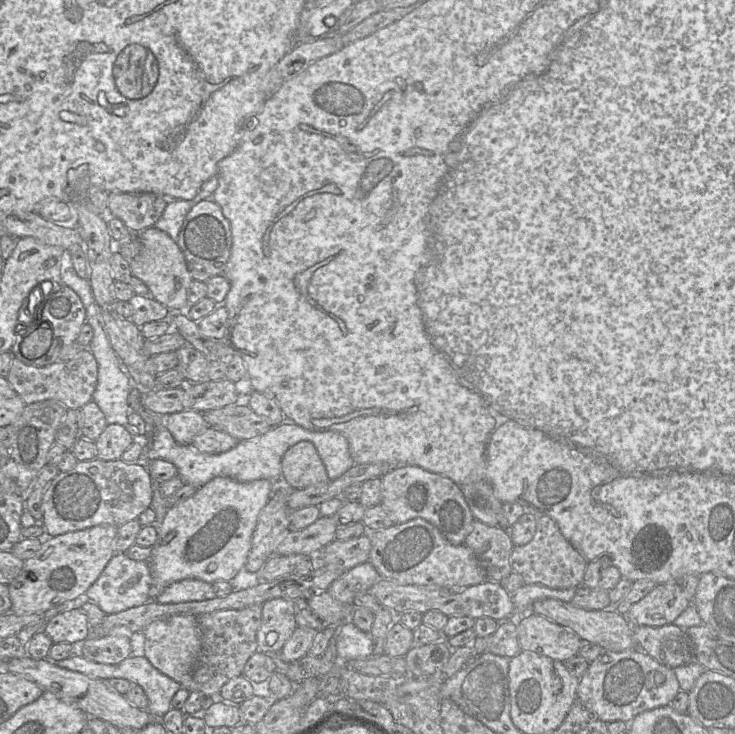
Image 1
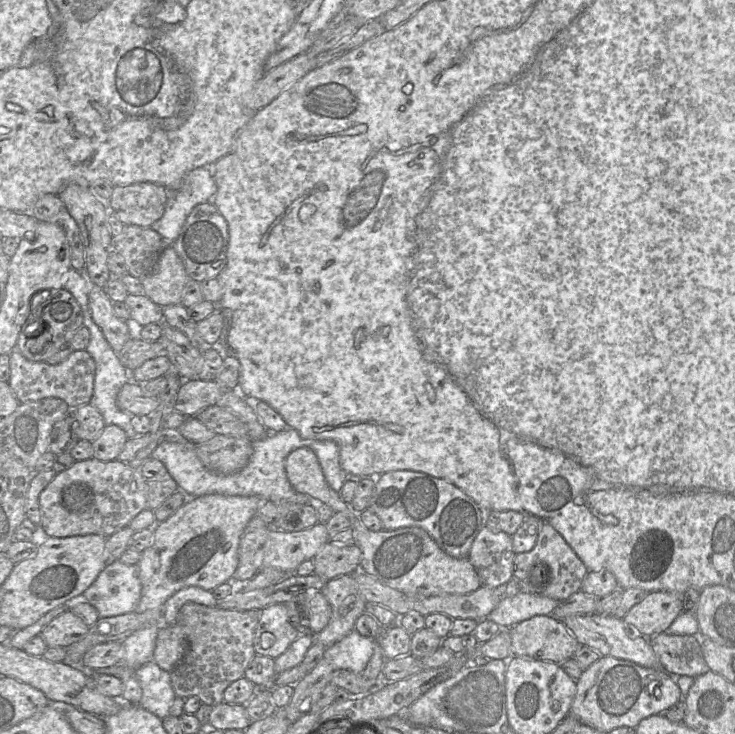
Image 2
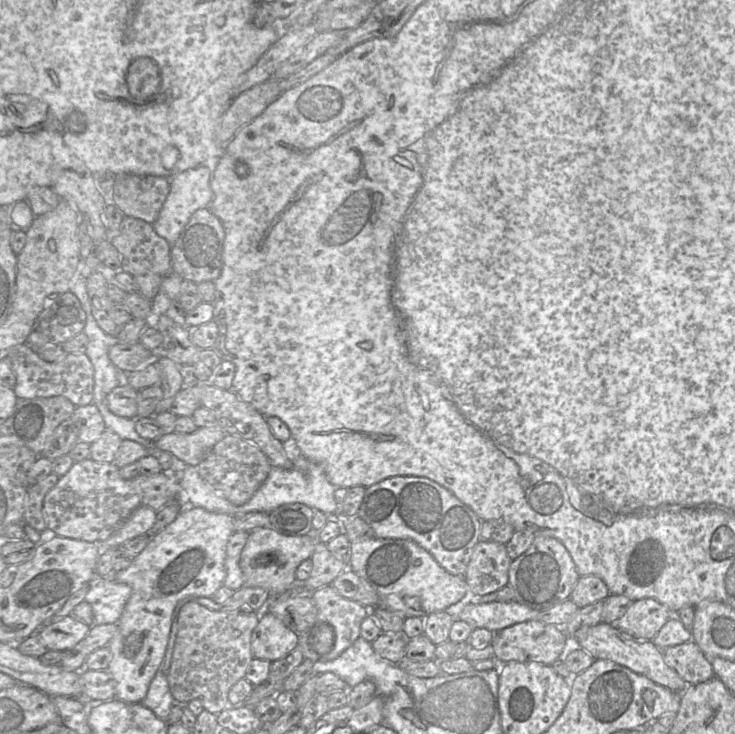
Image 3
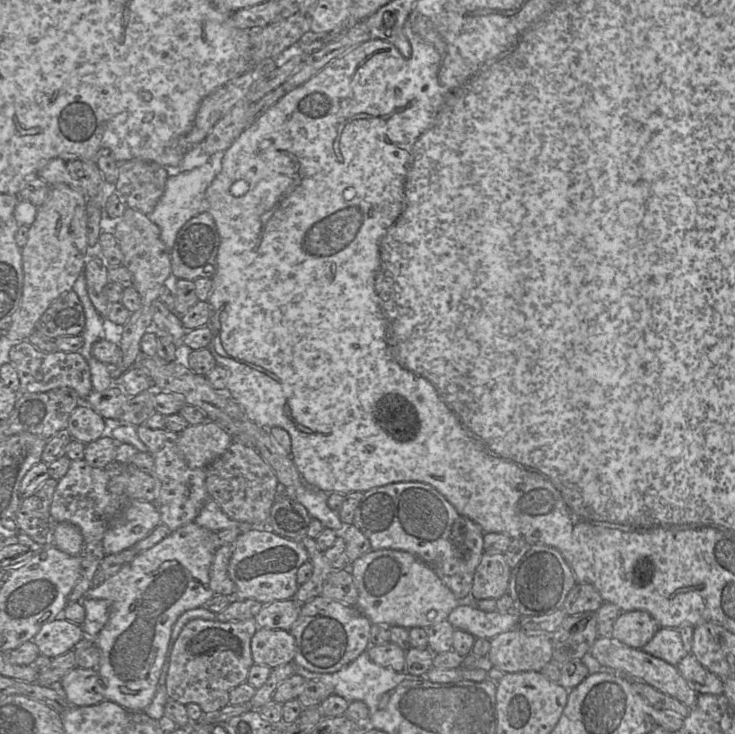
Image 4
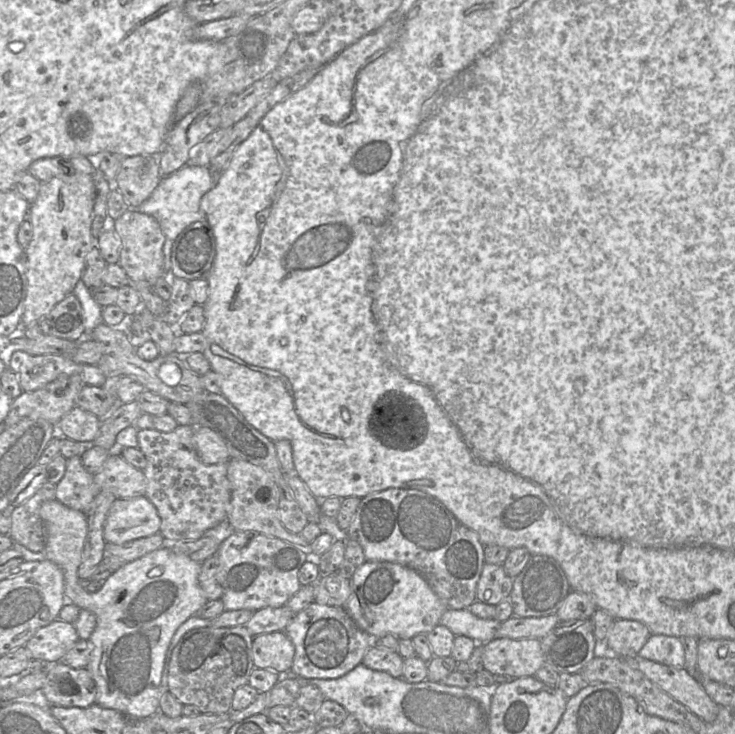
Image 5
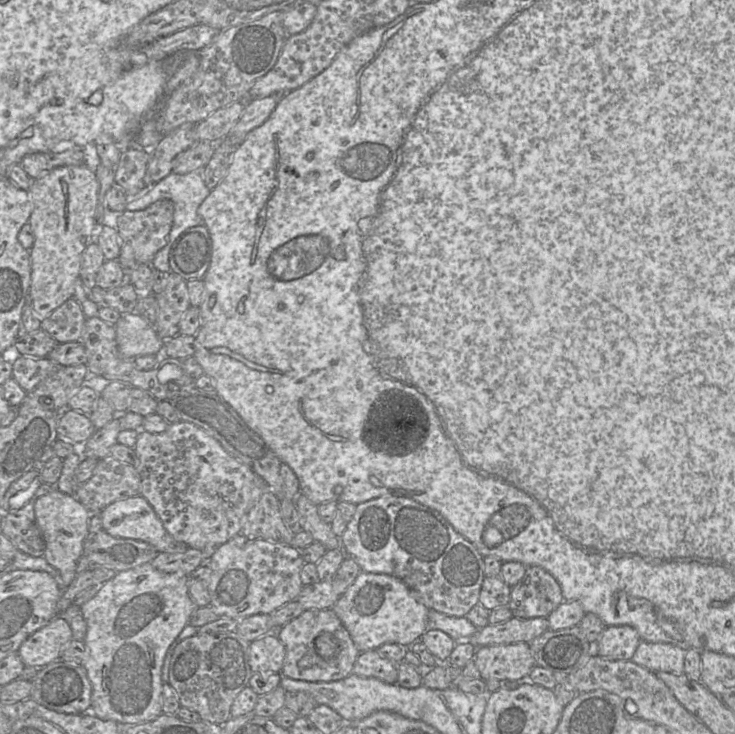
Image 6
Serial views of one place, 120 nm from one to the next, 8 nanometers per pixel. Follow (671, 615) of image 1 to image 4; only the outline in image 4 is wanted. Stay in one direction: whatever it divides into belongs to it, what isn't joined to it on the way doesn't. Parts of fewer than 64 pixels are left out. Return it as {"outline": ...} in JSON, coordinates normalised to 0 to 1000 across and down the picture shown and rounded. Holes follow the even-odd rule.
{"outline":[[[846,832],[838,843],[833,869],[856,881],[876,881],[895,860],[898,851],[879,832]]]}

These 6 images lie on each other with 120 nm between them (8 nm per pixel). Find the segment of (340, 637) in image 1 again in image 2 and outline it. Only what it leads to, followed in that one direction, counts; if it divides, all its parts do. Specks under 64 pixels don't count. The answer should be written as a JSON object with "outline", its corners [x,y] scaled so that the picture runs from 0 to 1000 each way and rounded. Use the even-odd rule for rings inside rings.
{"outline":[[[480,857],[473,865],[444,883],[439,896],[454,911],[491,918],[509,886],[509,871],[495,868]]]}

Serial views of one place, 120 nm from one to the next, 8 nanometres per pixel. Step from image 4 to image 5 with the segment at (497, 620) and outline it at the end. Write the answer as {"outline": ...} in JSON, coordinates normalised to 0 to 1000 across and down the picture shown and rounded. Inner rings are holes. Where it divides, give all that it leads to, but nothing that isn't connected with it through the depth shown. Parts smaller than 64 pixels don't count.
{"outline":[[[637,828],[608,830],[597,849],[607,853],[619,866],[635,866],[649,877],[659,877],[672,871],[682,850],[673,842],[652,842]]]}

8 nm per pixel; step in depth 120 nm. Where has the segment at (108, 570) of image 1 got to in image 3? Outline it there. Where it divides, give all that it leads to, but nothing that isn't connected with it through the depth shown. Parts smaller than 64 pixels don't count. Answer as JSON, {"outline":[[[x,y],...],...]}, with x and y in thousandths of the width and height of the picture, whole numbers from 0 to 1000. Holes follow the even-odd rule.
{"outline":[[[154,783],[129,787],[116,812],[127,831],[128,851],[159,849],[178,807],[176,797],[159,793]]]}

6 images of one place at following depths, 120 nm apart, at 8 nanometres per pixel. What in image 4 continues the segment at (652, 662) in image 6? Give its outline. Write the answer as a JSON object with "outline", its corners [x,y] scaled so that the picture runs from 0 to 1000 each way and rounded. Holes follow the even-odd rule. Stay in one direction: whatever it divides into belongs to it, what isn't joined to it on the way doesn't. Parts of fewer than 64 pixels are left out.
{"outline":[[[898,854],[873,884],[917,907],[936,891],[931,886],[924,860],[912,854]]]}

